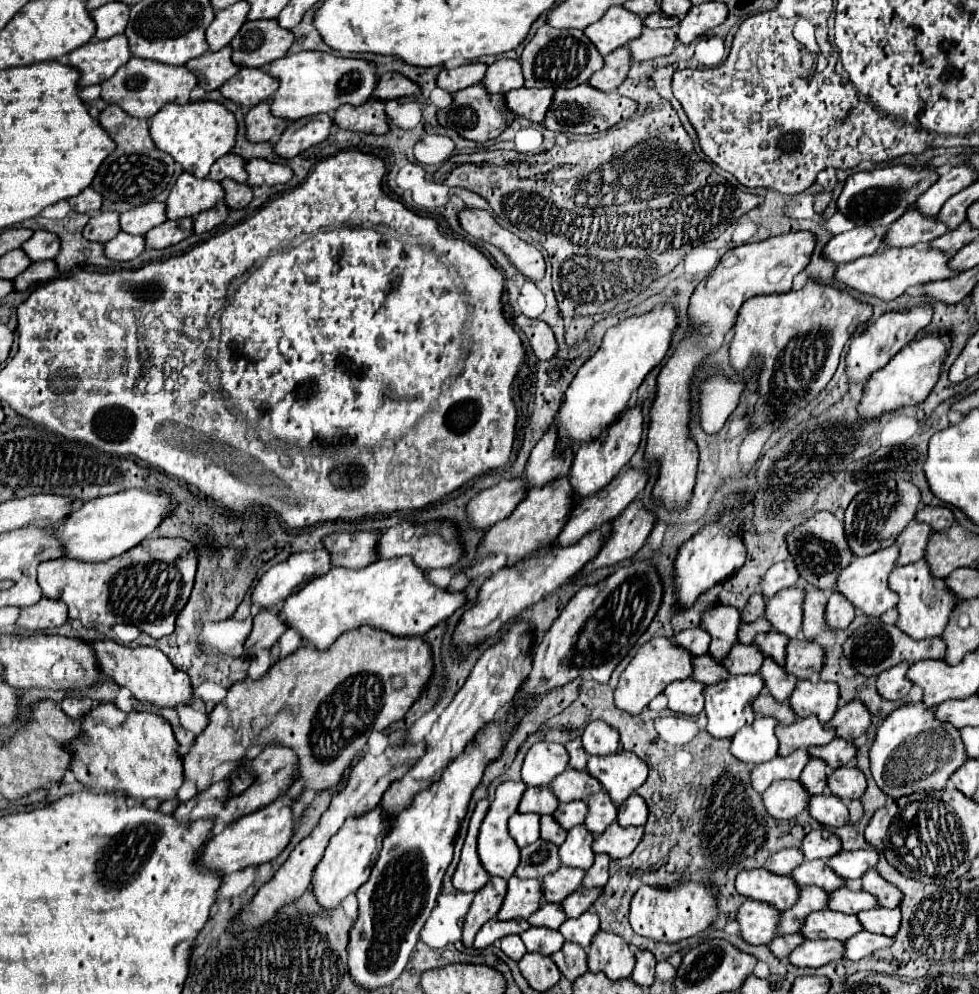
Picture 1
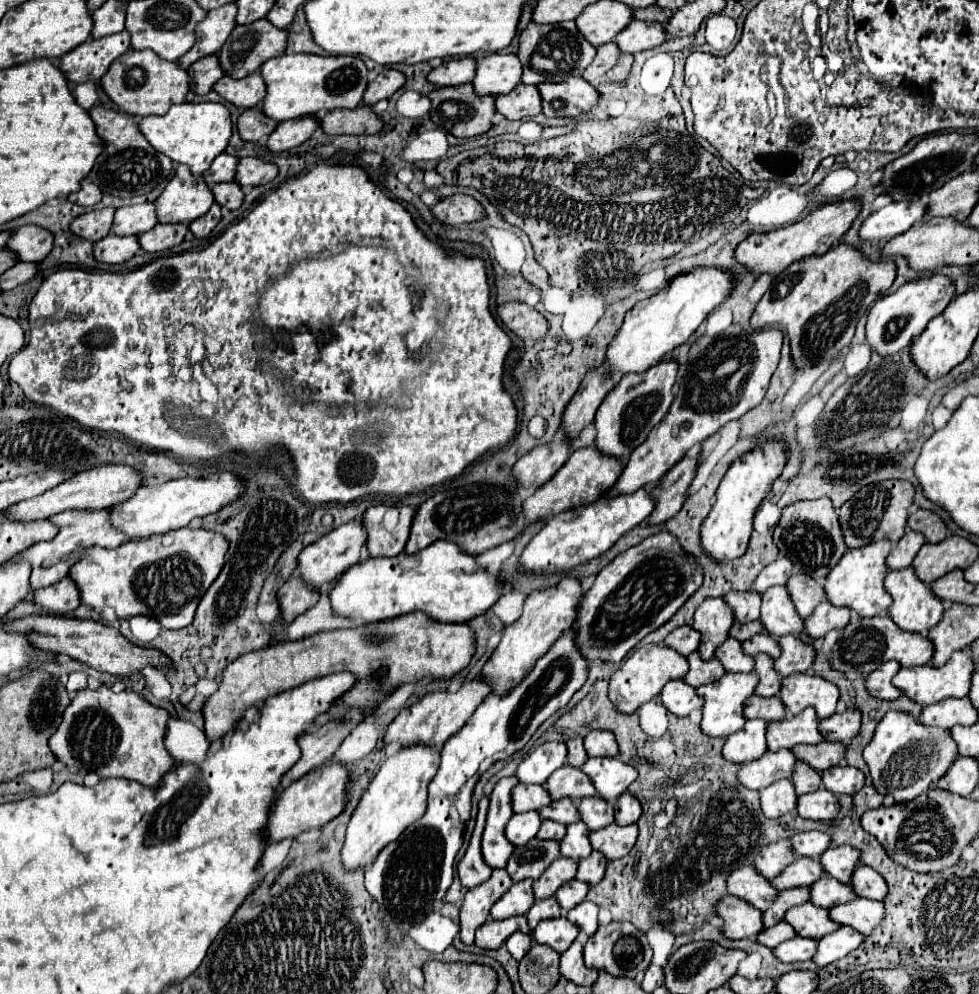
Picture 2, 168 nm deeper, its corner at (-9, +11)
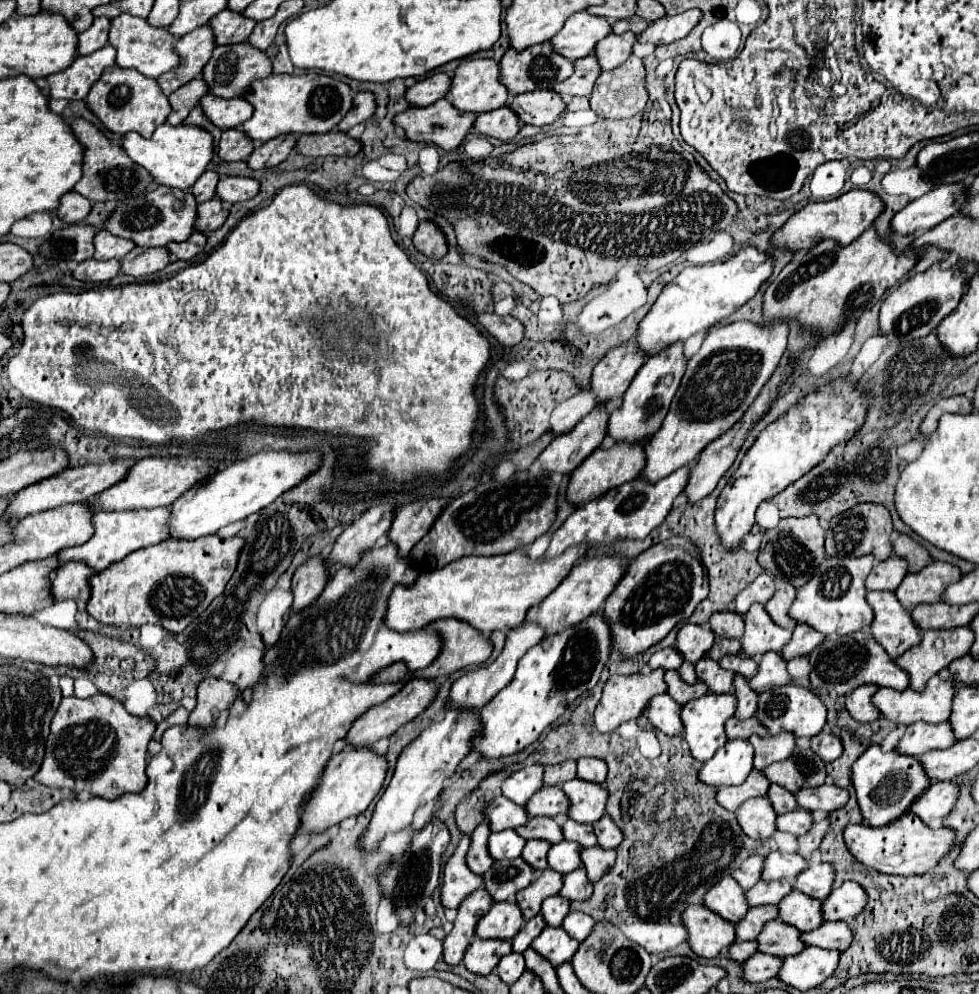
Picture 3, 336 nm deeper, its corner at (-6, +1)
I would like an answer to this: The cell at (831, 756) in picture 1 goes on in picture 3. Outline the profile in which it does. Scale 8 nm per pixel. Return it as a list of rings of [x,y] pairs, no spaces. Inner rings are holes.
[[[806,739],[796,741],[796,753],[786,761],[772,763],[764,769],[764,777],[770,783],[776,783],[790,793],[796,793],[802,787],[818,787],[826,779],[826,763],[812,753],[810,743]]]

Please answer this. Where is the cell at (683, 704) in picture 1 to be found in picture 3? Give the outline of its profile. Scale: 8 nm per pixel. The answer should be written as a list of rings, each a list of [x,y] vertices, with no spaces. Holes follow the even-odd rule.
[[[668,693],[656,695],[650,699],[646,717],[654,725],[654,729],[658,729],[670,737],[676,735],[678,731],[682,731],[680,705],[676,701],[672,701],[672,697],[668,697]]]

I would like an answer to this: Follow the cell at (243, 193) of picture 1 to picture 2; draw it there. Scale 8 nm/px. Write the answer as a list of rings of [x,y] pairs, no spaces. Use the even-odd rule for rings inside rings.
[[[231,181],[231,183],[217,183],[213,185],[213,195],[215,195],[215,201],[227,209],[239,209],[243,199],[245,199],[245,193],[241,189],[241,185],[237,181]]]

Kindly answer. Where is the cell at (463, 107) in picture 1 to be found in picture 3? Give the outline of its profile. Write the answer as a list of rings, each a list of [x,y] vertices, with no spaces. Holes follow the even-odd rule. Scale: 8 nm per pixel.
[[[440,99],[434,105],[428,107],[410,107],[404,113],[398,113],[394,117],[394,125],[404,129],[404,137],[408,141],[422,141],[422,143],[434,143],[438,147],[442,147],[444,151],[454,151],[466,137],[466,133],[472,129],[474,125],[474,117],[472,113],[464,113],[452,107],[450,101]]]

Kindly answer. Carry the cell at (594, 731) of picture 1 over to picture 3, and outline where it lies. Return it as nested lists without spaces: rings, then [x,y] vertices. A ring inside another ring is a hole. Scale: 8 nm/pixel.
[[[584,757],[584,759],[578,759],[576,763],[578,763],[578,779],[592,781],[592,783],[604,783],[608,767],[602,759]]]

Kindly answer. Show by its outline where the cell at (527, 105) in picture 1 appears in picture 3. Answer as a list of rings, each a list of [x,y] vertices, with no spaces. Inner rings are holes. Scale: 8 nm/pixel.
[[[500,107],[496,111],[488,111],[488,113],[476,115],[474,129],[484,137],[510,141],[520,129],[520,119],[516,117],[516,113],[512,109]]]

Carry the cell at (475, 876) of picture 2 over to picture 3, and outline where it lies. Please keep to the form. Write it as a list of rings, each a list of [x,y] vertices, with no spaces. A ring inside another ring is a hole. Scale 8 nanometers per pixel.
[[[470,837],[460,839],[454,855],[448,859],[444,869],[444,879],[440,887],[440,903],[444,909],[456,909],[466,895],[482,887],[482,877],[472,873],[466,865],[466,851],[470,847]]]

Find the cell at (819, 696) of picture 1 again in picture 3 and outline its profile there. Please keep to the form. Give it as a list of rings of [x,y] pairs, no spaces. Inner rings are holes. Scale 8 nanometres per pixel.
[[[788,683],[788,685],[760,693],[756,719],[768,729],[770,735],[778,735],[780,731],[788,731],[794,737],[814,737],[826,725],[826,707],[810,689]]]

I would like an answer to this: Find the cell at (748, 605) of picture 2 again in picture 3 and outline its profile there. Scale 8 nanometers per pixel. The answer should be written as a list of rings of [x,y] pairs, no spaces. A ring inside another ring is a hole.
[[[722,611],[722,613],[714,613],[708,621],[710,629],[714,635],[718,637],[730,637],[730,639],[740,639],[744,633],[744,621],[740,615],[732,613],[732,611]]]

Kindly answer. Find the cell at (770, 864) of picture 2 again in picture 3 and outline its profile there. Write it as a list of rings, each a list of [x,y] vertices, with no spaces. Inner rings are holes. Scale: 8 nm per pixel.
[[[752,855],[752,857],[748,857],[738,869],[732,871],[732,877],[738,881],[738,885],[740,885],[744,891],[752,889],[752,887],[760,881],[762,863],[764,863],[764,857],[762,857],[762,855]]]

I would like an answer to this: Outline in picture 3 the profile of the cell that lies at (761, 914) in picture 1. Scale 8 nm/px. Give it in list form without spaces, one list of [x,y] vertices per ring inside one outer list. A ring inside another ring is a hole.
[[[690,905],[682,913],[682,925],[688,931],[688,945],[698,957],[712,959],[736,941],[734,925],[716,917],[704,905]]]

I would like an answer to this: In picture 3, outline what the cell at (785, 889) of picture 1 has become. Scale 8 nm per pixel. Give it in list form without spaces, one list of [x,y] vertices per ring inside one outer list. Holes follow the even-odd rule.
[[[730,875],[722,877],[716,885],[712,885],[712,889],[708,889],[708,893],[704,895],[702,903],[706,909],[730,923],[740,921],[748,911],[744,891],[740,889],[740,885],[736,885],[736,881]]]

